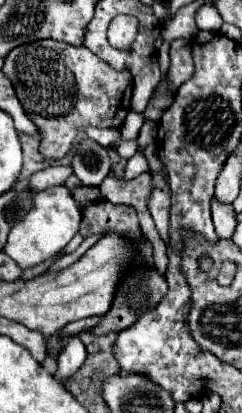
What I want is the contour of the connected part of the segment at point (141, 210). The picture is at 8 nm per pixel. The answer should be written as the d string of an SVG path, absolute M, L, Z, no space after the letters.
M148 172L140 173L132 181L126 181L126 183L122 183L120 179L111 174L106 177L99 188L106 201L134 207L138 221L140 221L140 229L144 231L148 241L152 241L152 243L162 241L156 227L154 227L152 215L146 207L148 197L150 197L150 175L148 175Z

